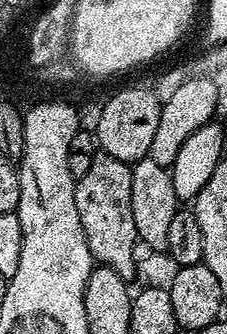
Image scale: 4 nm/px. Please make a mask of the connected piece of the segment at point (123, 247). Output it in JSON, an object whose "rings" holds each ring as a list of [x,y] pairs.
{"rings":[[[97,151],[94,162],[90,162],[90,170],[86,170],[86,174],[76,181],[78,218],[82,218],[82,230],[93,261],[125,278],[135,277],[138,259],[138,237],[134,214],[130,210],[131,177],[132,165]]]}

